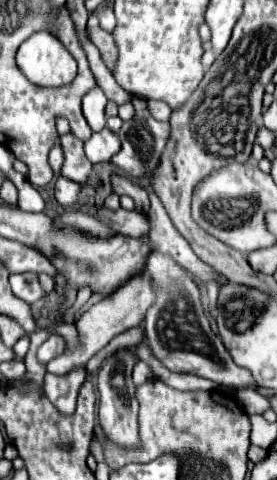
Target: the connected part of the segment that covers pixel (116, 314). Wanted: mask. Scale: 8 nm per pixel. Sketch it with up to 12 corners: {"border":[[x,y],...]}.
{"border":[[150,276],[132,278],[76,322],[82,346],[46,364],[66,374],[138,326],[152,306]]}

